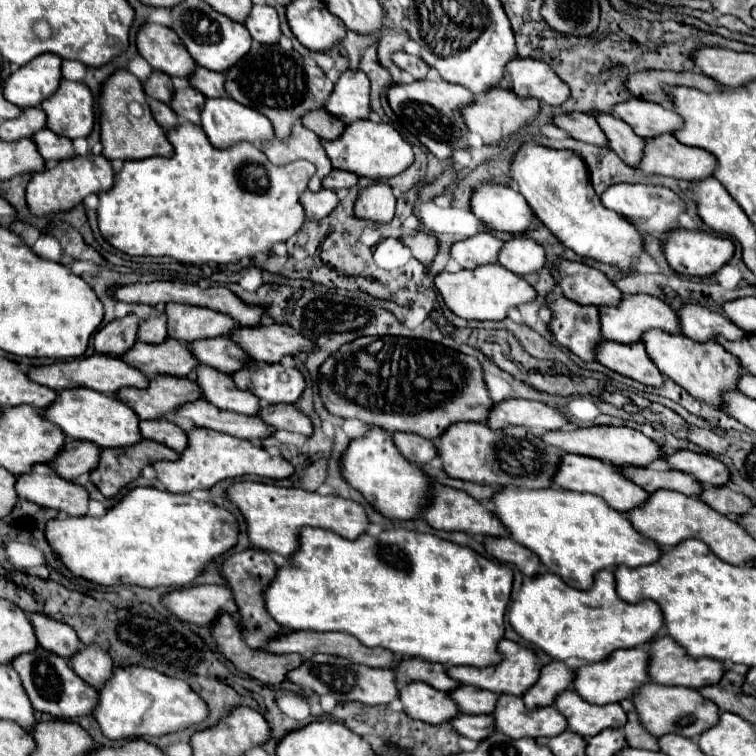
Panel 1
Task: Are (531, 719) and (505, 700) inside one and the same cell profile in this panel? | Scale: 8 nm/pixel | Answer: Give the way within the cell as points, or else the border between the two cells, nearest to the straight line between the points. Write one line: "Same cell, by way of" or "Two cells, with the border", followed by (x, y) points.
Same cell, by way of (518, 721), (512, 702)

